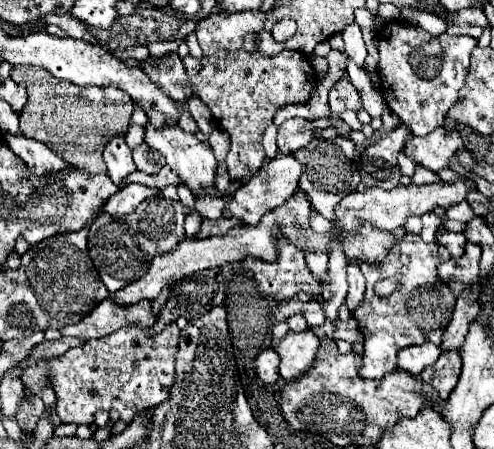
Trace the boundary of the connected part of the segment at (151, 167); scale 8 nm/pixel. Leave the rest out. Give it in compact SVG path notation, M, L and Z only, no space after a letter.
M145 142L133 150L133 160L135 160L137 170L145 174L157 174L165 166L165 158L157 154L157 150L149 150Z

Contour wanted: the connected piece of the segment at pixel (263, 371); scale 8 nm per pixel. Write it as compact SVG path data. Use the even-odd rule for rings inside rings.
M263 348L255 360L255 374L261 382L273 384L279 380L279 356L273 348Z

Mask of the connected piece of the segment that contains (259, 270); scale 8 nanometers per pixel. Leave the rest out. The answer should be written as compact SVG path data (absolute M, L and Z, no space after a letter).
M279 240L279 258L275 264L267 264L255 258L243 260L243 268L253 274L261 292L273 296L275 300L289 300L299 292L315 296L321 294L319 282L311 276L305 256L287 240Z

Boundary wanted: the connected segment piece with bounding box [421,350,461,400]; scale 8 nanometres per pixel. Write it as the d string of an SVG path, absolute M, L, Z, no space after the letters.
M447 350L439 356L439 360L425 368L421 372L421 378L429 384L433 384L439 392L439 396L443 400L447 400L447 396L451 394L451 390L455 388L457 380L459 380L459 372L461 372L461 356L457 350Z

